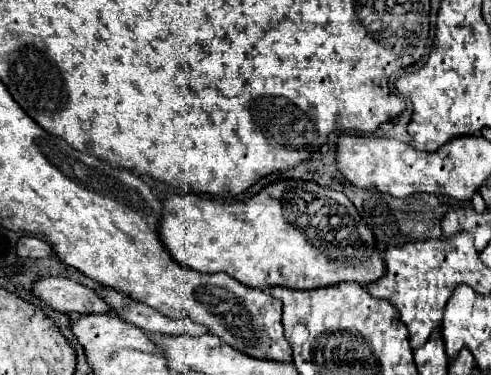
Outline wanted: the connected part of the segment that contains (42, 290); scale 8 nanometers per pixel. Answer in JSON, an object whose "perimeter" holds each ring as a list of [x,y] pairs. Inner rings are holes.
{"perimeter":[[[40,278],[34,284],[34,294],[48,302],[54,310],[66,314],[106,314],[112,312],[104,298],[70,278]]]}

